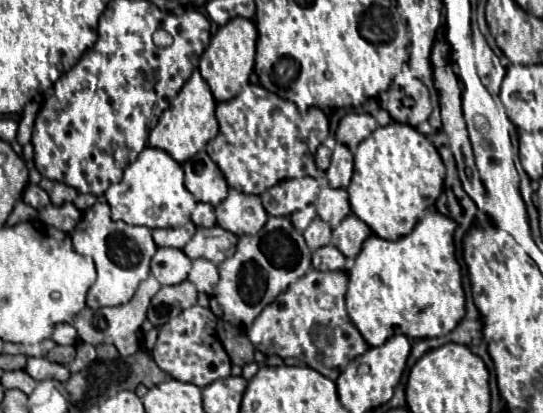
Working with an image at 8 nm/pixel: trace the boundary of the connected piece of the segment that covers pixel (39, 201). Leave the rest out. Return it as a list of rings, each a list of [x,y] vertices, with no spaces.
[[[29,185],[25,195],[23,195],[23,201],[29,203],[31,207],[35,207],[35,209],[41,209],[49,203],[49,193],[43,191],[39,185]]]

